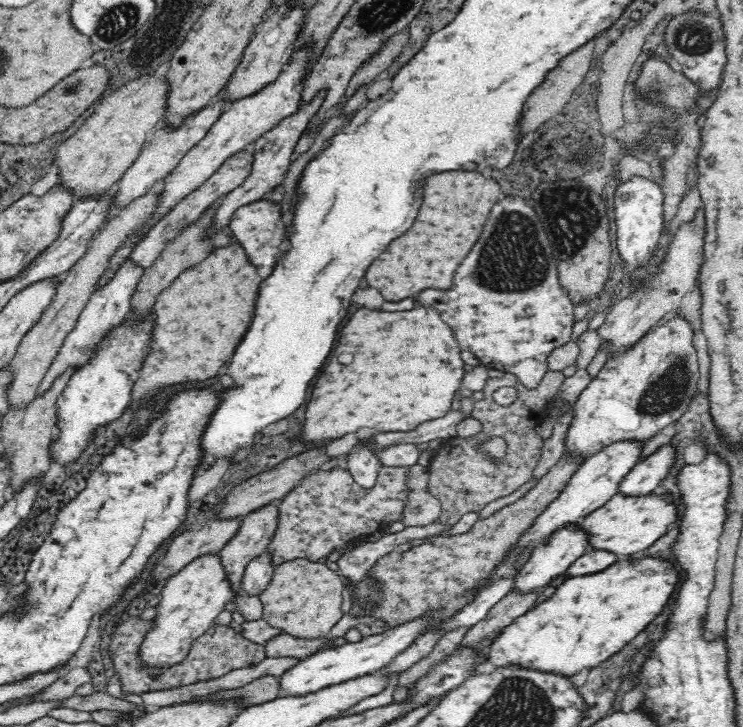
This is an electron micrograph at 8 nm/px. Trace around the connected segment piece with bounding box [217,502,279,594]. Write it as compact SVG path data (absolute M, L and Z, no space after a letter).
M273 502L244 516L236 536L217 554L234 594L242 586L246 566L267 550L278 526L278 513L278 503Z

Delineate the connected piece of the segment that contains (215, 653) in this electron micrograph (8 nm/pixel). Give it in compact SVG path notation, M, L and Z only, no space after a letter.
M131 617L129 621L123 622L115 630L113 641L110 644L110 652L114 668L120 674L124 692L140 695L144 692L168 690L194 682L208 681L224 676L230 670L256 666L265 658L264 644L256 644L246 640L240 632L229 625L216 625L210 626L202 636L198 636L182 663L174 664L170 668L147 668L139 662L137 650L145 632L151 627L152 623L153 620L141 621L137 617Z

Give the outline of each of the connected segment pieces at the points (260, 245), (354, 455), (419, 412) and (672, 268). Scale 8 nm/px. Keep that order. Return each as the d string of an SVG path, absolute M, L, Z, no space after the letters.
M269 200L256 201L250 205L240 206L232 219L227 224L235 239L241 242L246 253L250 255L251 262L256 266L272 266L276 262L276 254L280 244L285 240L288 223L283 219L282 206L280 202L269 202Z
M358 440L358 444L348 452L348 472L352 479L362 488L372 488L376 485L378 470L381 467L377 455L371 452L371 446Z
M422 306L396 314L360 308L342 328L328 362L310 390L312 400L306 404L304 424L297 440L300 444L334 440L360 428L374 432L412 432L422 422L446 416L466 374L461 354L454 328L450 328L434 308Z
M701 208L698 212L697 218L692 223L682 223L681 228L675 235L674 241L671 243L670 248L668 248L667 256L662 259L664 262L660 266L660 272L653 275L652 278L646 282L648 288L646 290L638 290L634 297L624 300L620 300L618 304L614 304L605 315L604 321L596 328L596 335L600 339L601 345L605 346L605 355L618 356L618 354L624 354L628 350L636 347L650 332L650 330L656 327L657 322L662 318L673 314L678 310L682 298L686 292L690 292L696 284L698 284L698 278L700 273L700 268L703 260L703 245L704 245L704 234L706 228L706 220L704 220L704 208Z

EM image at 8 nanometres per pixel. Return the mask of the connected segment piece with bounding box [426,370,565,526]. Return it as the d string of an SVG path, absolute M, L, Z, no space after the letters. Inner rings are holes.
M548 370L538 388L529 390L512 373L505 373L499 379L487 378L483 390L484 398L473 401L471 414L481 422L482 431L469 437L456 436L441 440L441 445L433 451L430 464L426 467L428 490L441 503L438 524L454 526L464 514L480 512L486 504L512 494L523 483L531 480L543 447L538 428L548 408L556 400L556 394L564 379L562 373ZM478 438L486 440L476 442ZM492 438L503 438L506 443L501 459L496 459L482 448Z

